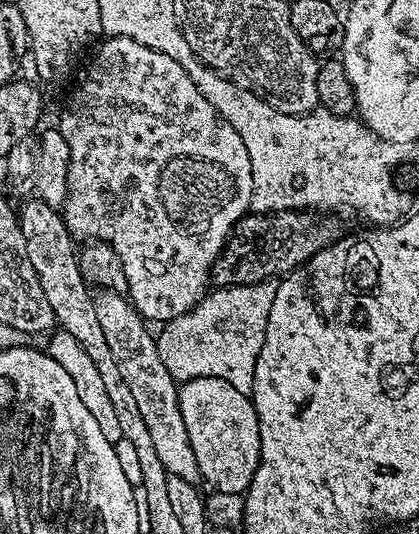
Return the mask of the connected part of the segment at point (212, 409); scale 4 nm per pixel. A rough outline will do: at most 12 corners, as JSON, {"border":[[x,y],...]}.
{"border":[[217,377],[178,390],[201,478],[243,494],[260,462],[251,396]]}

